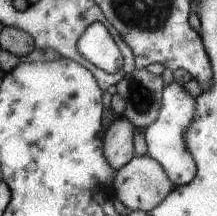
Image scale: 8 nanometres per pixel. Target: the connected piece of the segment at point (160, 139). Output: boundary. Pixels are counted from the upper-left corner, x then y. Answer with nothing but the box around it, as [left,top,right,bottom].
[144,81,197,185]

